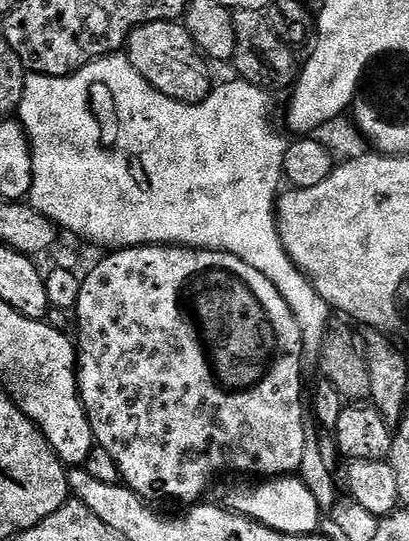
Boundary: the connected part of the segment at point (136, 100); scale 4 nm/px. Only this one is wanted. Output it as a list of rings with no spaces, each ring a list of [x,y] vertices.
[[[120,52],[109,54],[106,58],[97,58],[69,78],[51,78],[45,74],[29,73],[24,79],[24,91],[18,111],[18,121],[28,133],[28,143],[32,146],[32,187],[28,189],[27,201],[39,214],[56,223],[61,231],[69,230],[80,238],[89,238],[100,246],[108,246],[104,248],[171,244],[193,250],[221,250],[223,254],[238,256],[246,264],[250,264],[250,268],[258,268],[258,272],[262,272],[262,276],[266,276],[266,280],[270,280],[270,284],[274,284],[274,288],[282,292],[282,300],[286,300],[294,320],[298,320],[298,328],[304,341],[304,357],[316,360],[320,356],[324,333],[333,321],[334,311],[326,300],[322,300],[312,281],[296,267],[282,244],[280,227],[276,224],[276,203],[282,190],[280,182],[284,178],[284,161],[290,142],[276,131],[269,91],[263,86],[255,86],[243,80],[236,81],[228,82],[225,86],[217,85],[204,102],[190,104],[180,103],[156,90],[139,74],[131,60]]]

